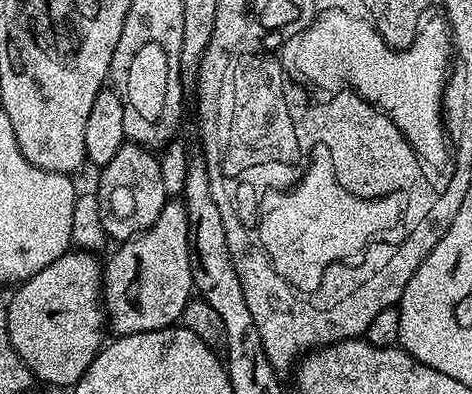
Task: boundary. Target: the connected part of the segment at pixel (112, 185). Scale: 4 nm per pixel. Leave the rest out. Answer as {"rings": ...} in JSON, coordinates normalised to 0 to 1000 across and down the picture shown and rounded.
{"rings":[[[265,358],[242,388],[242,409],[233,409],[222,424],[210,426],[212,457],[203,464],[203,546],[212,553],[212,576],[244,612],[261,612],[284,604],[292,591],[318,581],[326,561],[335,561],[335,541],[343,541],[352,513],[352,492],[345,480],[343,434],[337,426],[339,406],[328,381],[294,373],[288,363]]]}

